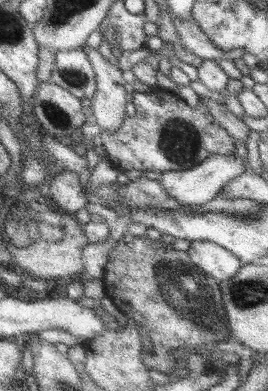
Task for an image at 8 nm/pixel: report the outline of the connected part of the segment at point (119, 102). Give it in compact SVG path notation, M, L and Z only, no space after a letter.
M87 45L84 48L88 51L99 81L97 95L91 100L90 107L103 131L115 133L120 131L128 118L129 92L125 89L127 81L123 77L123 70L116 63L107 61L97 48Z

